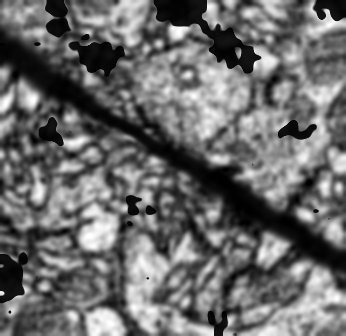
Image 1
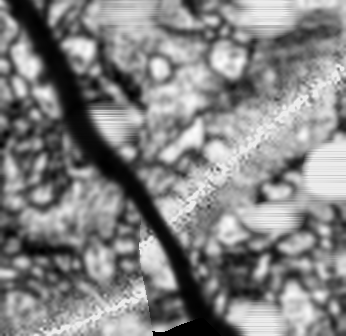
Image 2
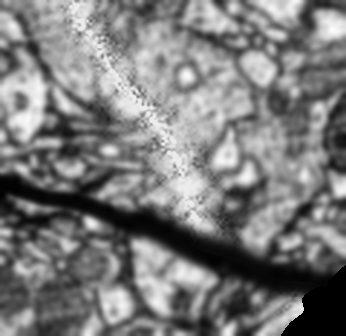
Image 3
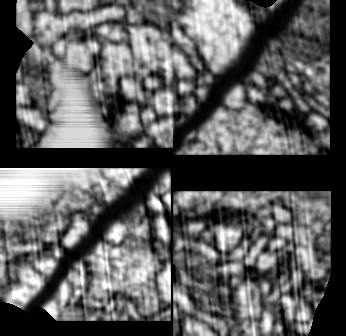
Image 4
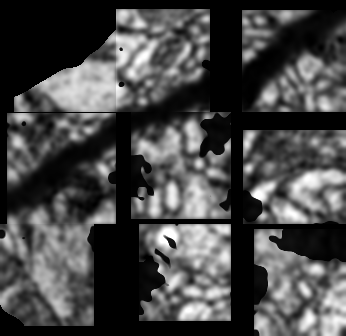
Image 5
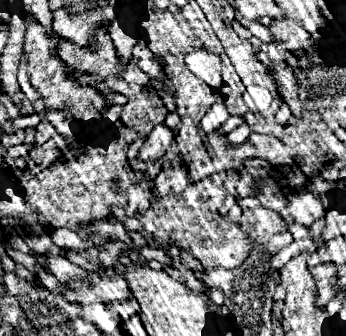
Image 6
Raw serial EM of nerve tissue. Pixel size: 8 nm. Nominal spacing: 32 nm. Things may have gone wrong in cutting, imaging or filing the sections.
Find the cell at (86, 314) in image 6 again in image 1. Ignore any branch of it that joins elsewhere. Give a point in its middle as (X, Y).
(104, 326)

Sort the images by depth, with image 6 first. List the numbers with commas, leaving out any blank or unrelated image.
6, 5, 4, 2, 3, 1

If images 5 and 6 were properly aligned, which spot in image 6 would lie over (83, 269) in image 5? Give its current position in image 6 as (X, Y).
(302, 119)

